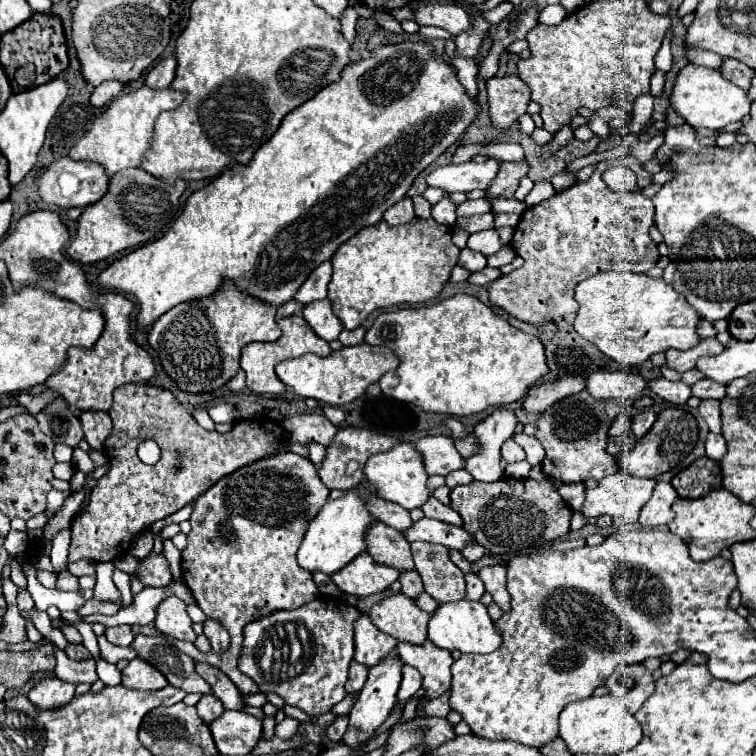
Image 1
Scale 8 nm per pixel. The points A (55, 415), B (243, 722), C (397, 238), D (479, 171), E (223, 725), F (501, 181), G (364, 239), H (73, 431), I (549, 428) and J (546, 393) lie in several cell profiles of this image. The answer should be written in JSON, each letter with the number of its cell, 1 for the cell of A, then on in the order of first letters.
{"A":1,"B":2,"C":3,"D":4,"E":2,"F":5,"G":3,"H":1,"I":6,"J":7}

